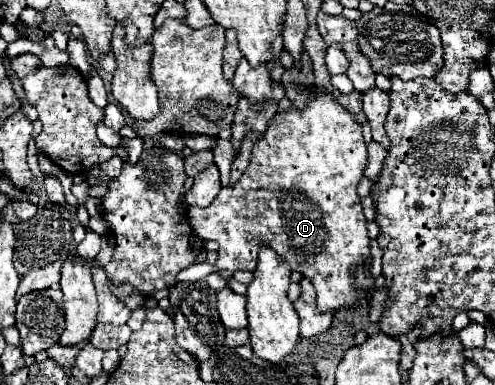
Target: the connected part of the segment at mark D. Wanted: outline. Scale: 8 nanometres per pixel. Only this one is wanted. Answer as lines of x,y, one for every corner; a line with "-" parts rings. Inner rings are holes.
314,91
310,93
308,97
308,103
304,109
298,109
298,107
290,107
288,111
282,111
282,113
276,113
270,123
268,123
268,129
262,133
262,137
252,145
252,153
250,153
250,165
248,169
244,171
244,175
240,177
240,181
236,183
236,187
226,187
218,193
218,197
212,201
212,205
200,209
200,207
190,207
188,211
188,223
192,227
192,231
202,237
204,241
212,239
212,241
218,241
220,245
220,251
218,251
218,261
216,261
216,271
222,271
222,269
228,269
228,271
254,271
256,269
256,263
258,263
258,249
262,245
268,245
272,247
284,261
290,263
292,271
300,271
304,277
308,277
314,287
316,287
316,293
318,293
318,311
338,311
338,309
348,309
350,305
356,303
358,297
368,297
368,291
364,289
364,285
372,285
374,279
368,275
368,257
370,257
370,239
368,239
368,231
366,231
366,217
364,217
364,211
362,211
362,205
360,205
360,197
356,193
356,187
360,183
360,179
364,177
364,167
366,167
366,143
362,139
362,131
360,131
360,125
352,119
352,115
330,95
330,93
320,93
316,95
-
356,267
360,271
360,279
354,279
350,275
350,269

